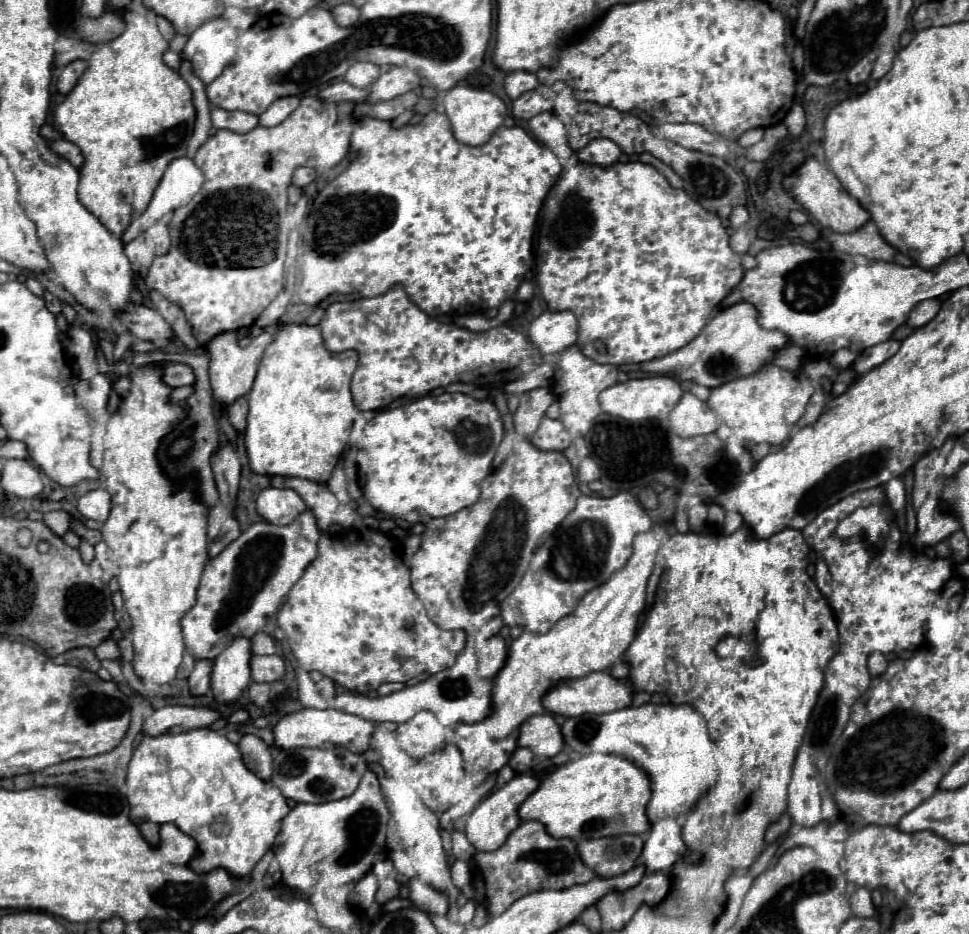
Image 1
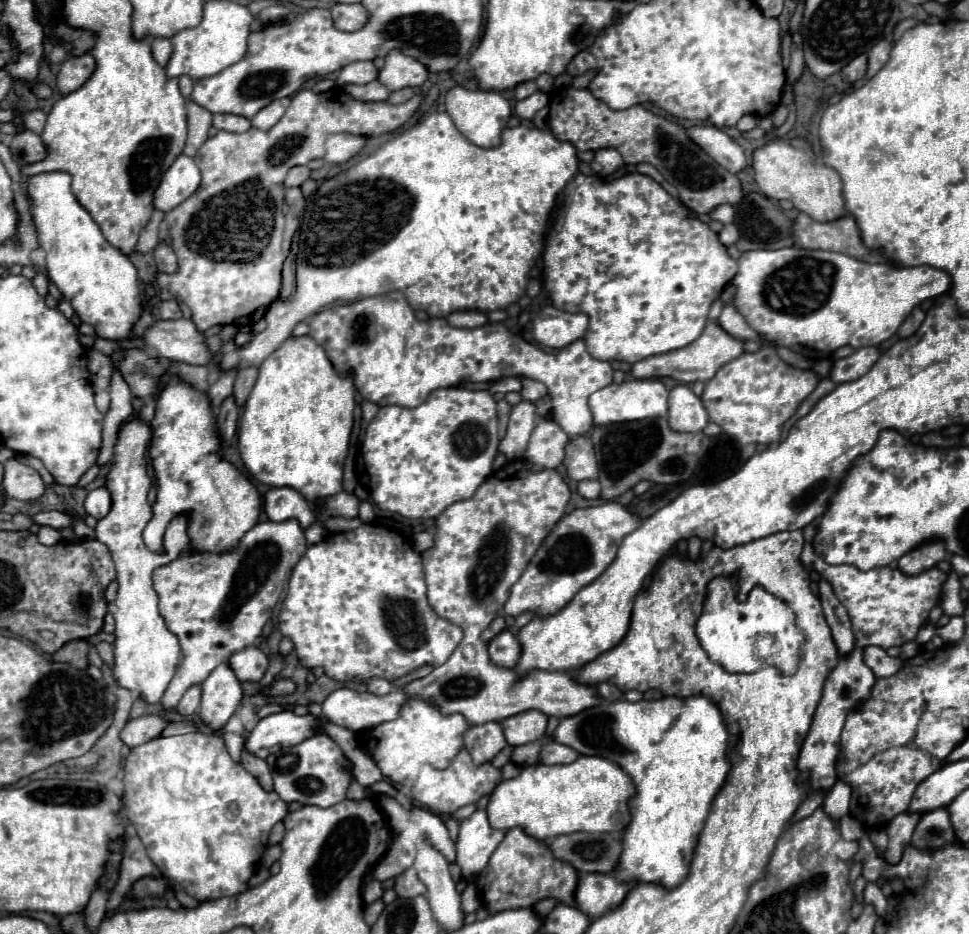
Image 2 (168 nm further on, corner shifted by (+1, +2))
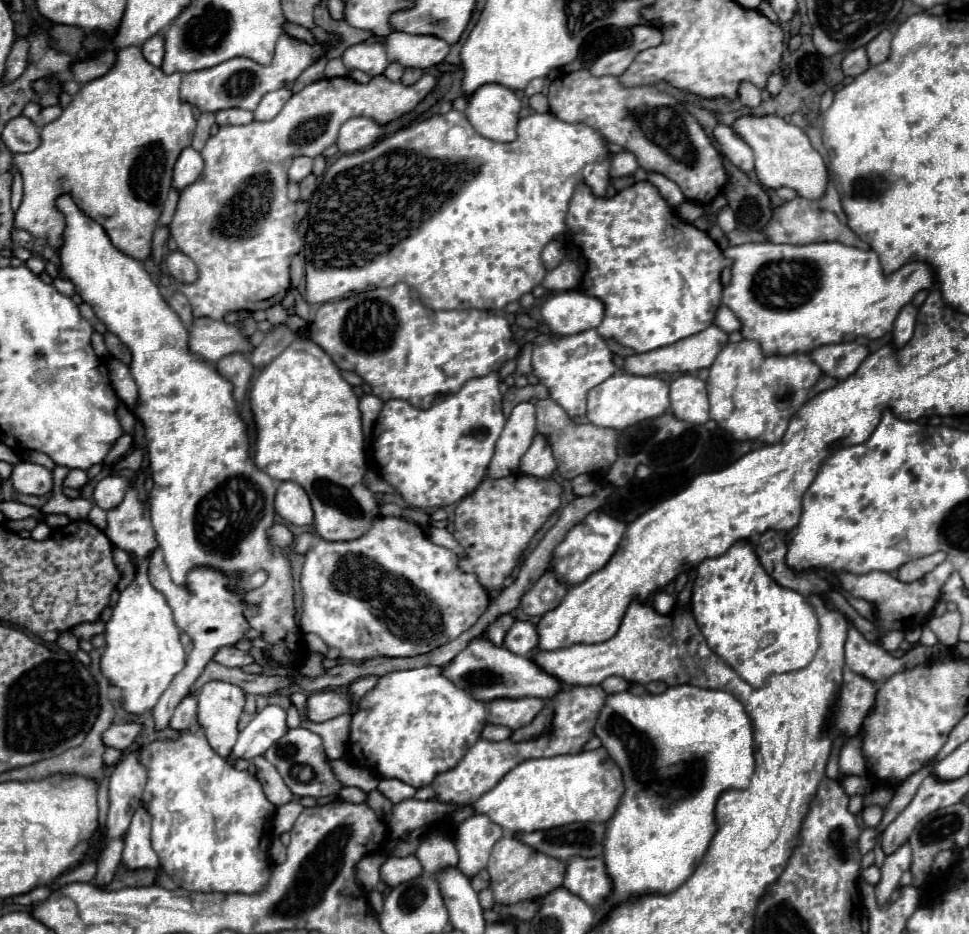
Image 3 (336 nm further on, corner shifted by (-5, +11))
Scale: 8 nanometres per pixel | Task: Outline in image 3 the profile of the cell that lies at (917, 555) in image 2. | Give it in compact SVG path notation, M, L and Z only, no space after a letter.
M937 551L933 555L927 555L927 557L921 557L921 559L913 559L909 563L905 563L899 571L897 571L897 577L903 579L903 581L915 581L919 577L923 577L927 571L933 571L939 563L945 561L945 553L943 551Z

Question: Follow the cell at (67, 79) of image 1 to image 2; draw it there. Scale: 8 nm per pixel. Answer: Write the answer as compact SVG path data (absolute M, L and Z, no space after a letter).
M91 54L69 58L59 68L57 88L63 94L69 94L69 92L81 88L81 84L85 84L85 80L89 80L93 70L95 70L95 58Z

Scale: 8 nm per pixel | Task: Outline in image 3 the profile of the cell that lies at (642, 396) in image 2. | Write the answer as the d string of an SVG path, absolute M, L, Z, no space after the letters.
M615 373L601 385L593 387L587 395L587 419L597 427L623 429L631 427L631 423L639 423L643 419L651 419L669 409L669 385L653 375L631 375L631 373Z

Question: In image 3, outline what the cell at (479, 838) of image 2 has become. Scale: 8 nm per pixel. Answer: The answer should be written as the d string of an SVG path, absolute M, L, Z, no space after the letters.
M475 813L465 819L455 831L455 845L459 851L457 867L473 877L487 866L493 845L503 837L503 829L495 825L487 815Z

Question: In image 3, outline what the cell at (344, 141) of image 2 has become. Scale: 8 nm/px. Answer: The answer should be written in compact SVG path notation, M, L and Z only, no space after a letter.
M355 117L343 123L337 139L337 147L341 153L355 153L369 145L375 145L381 137L381 125L377 125L373 119Z

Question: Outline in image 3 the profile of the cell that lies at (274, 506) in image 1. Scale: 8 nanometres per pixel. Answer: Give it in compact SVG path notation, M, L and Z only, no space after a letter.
M283 481L277 487L275 511L293 525L313 525L313 509L305 489L295 481Z

